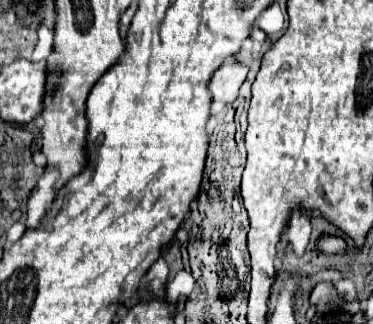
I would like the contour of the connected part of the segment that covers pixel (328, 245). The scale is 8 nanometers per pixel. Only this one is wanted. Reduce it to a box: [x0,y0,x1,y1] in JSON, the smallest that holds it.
[318,236,346,254]

